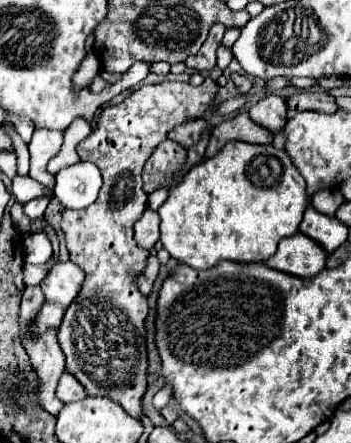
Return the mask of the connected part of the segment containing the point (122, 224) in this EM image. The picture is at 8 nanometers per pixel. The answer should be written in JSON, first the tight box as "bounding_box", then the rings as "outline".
{"bounding_box":[57,78,219,420],"outline":[[[205,78],[201,86],[191,86],[183,82],[161,82],[155,86],[143,86],[135,90],[117,106],[109,106],[101,112],[97,128],[77,146],[81,160],[97,164],[103,172],[103,186],[99,198],[85,210],[65,210],[61,228],[67,238],[67,250],[71,262],[79,264],[85,270],[85,282],[81,284],[81,294],[65,310],[65,318],[57,330],[59,346],[65,354],[65,370],[73,374],[85,388],[87,396],[109,396],[115,402],[121,402],[121,408],[141,420],[145,410],[141,404],[143,394],[147,392],[147,346],[145,346],[145,318],[149,314],[147,298],[139,292],[135,278],[147,266],[149,250],[137,248],[133,240],[133,224],[141,218],[147,206],[147,194],[141,188],[141,170],[153,148],[167,140],[167,132],[177,124],[199,118],[211,104],[219,86]]]}

